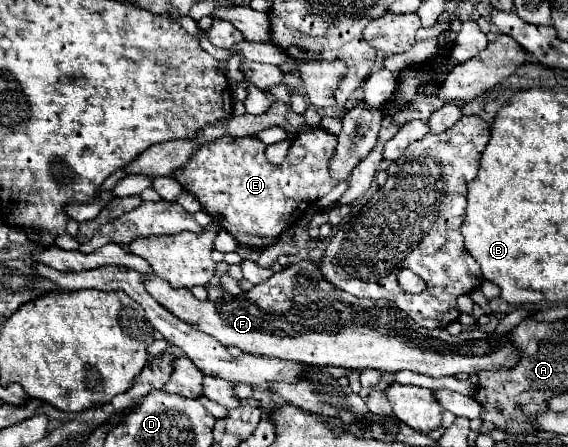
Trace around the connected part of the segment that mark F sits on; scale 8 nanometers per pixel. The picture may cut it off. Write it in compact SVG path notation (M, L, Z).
M304 259L296 265L288 265L286 269L274 273L270 279L254 285L250 291L234 297L224 293L222 299L216 301L198 301L188 289L172 289L168 281L162 281L158 275L142 275L144 289L170 313L178 319L186 321L194 329L208 333L218 339L224 347L236 345L244 353L266 355L278 359L294 359L304 361L308 365L336 365L346 369L378 369L386 373L396 373L402 369L410 369L416 373L424 373L430 377L458 375L458 373L478 373L482 369L512 369L516 361L520 361L520 351L510 343L508 335L486 333L486 331L468 331L460 335L450 335L446 329L424 329L416 325L406 313L398 311L386 299L358 299L350 293L344 293L330 285L316 263Z

